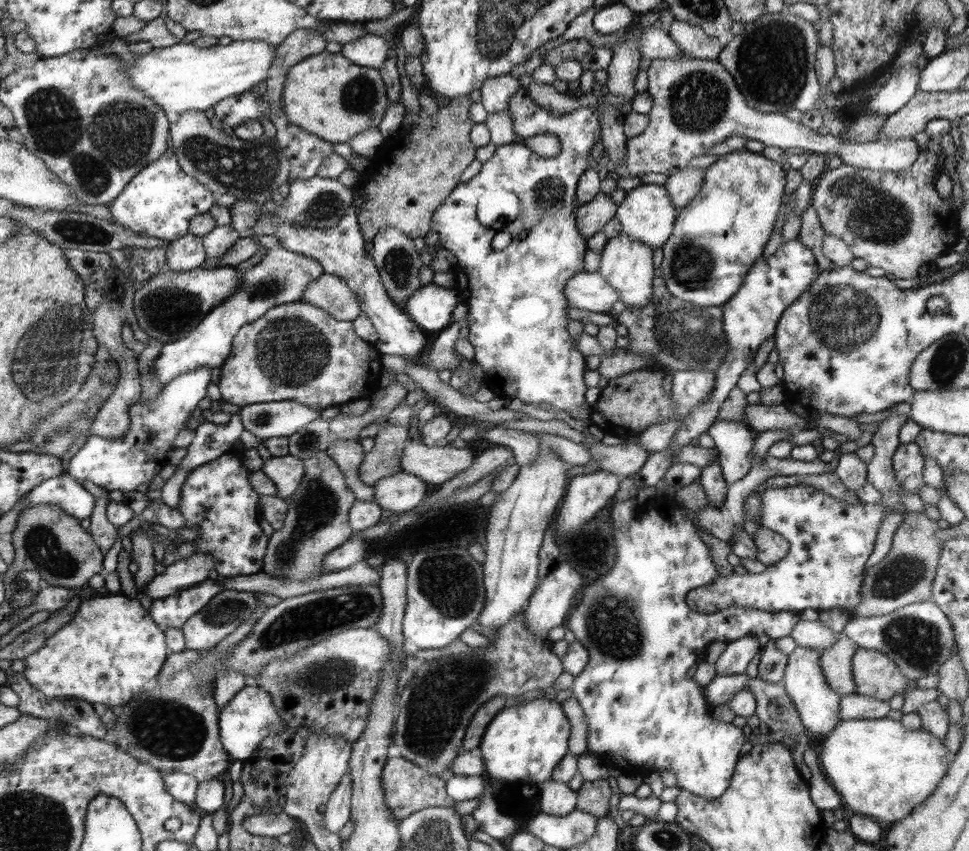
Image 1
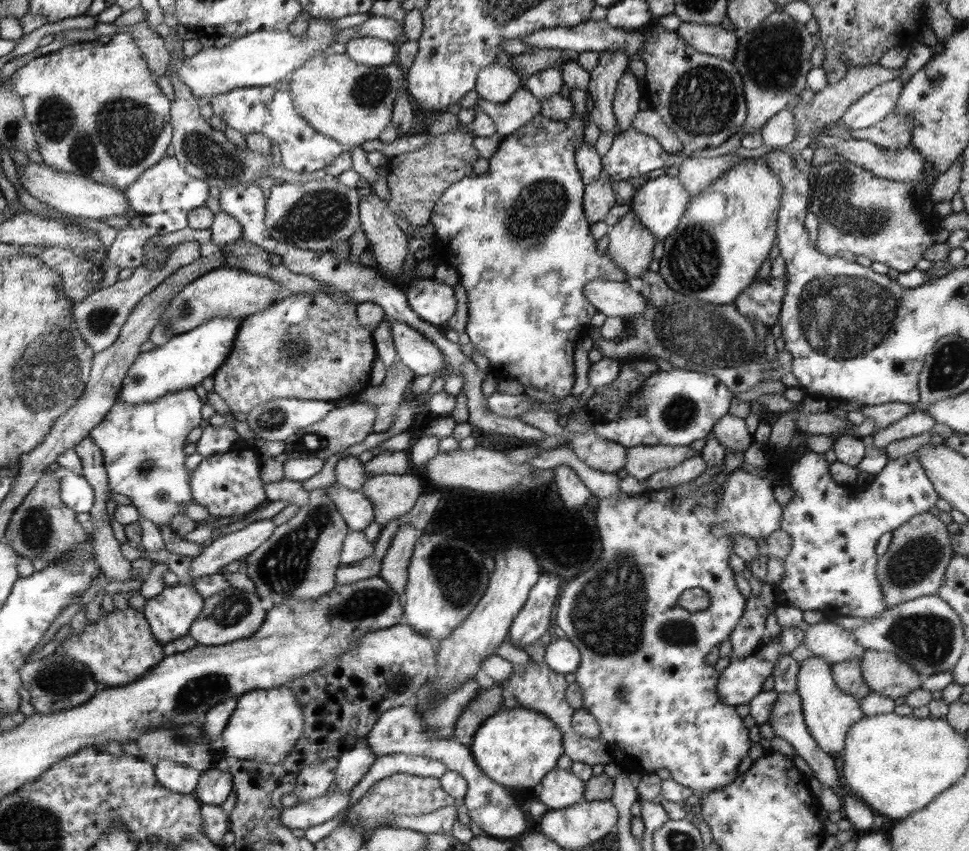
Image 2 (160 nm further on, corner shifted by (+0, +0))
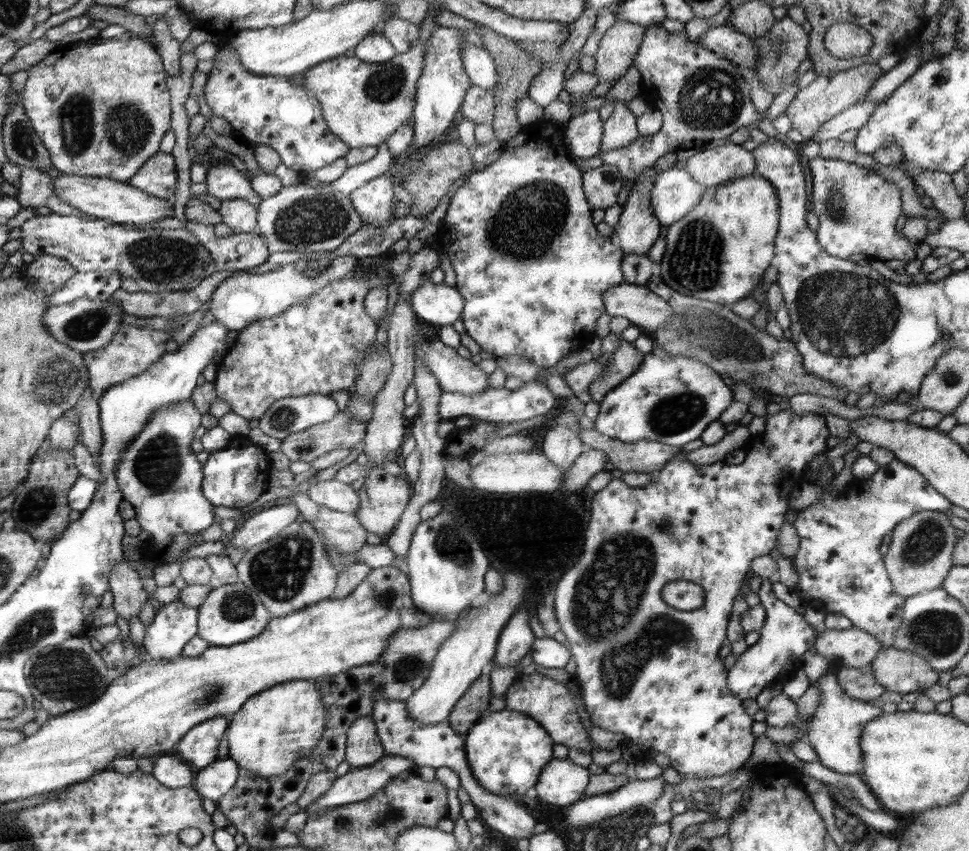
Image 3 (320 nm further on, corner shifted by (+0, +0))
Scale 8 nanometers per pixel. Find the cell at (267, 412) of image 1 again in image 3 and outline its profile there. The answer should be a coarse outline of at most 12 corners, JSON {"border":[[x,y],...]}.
{"border":[[330,395],[274,402],[259,419],[264,434],[282,440],[333,421],[341,411]]}

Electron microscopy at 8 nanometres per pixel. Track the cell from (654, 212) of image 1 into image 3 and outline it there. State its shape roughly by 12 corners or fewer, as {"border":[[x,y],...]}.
{"border":[[686,167],[657,174],[651,209],[664,226],[684,218],[707,186]]}

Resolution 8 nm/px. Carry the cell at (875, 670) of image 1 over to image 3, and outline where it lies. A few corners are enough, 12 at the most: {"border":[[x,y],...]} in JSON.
{"border":[[882,647],[871,662],[878,684],[925,693],[940,671],[923,655]]}

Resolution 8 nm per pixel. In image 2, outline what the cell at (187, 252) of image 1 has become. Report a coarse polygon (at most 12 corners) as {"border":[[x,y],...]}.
{"border":[[200,242],[176,245],[166,266],[130,278],[73,304],[73,322],[94,352],[120,336],[132,309],[181,266]]}

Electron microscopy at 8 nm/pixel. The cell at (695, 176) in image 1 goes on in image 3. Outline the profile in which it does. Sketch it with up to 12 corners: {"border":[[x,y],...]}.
{"border":[[731,141],[686,164],[707,188],[756,173],[752,151]]}

